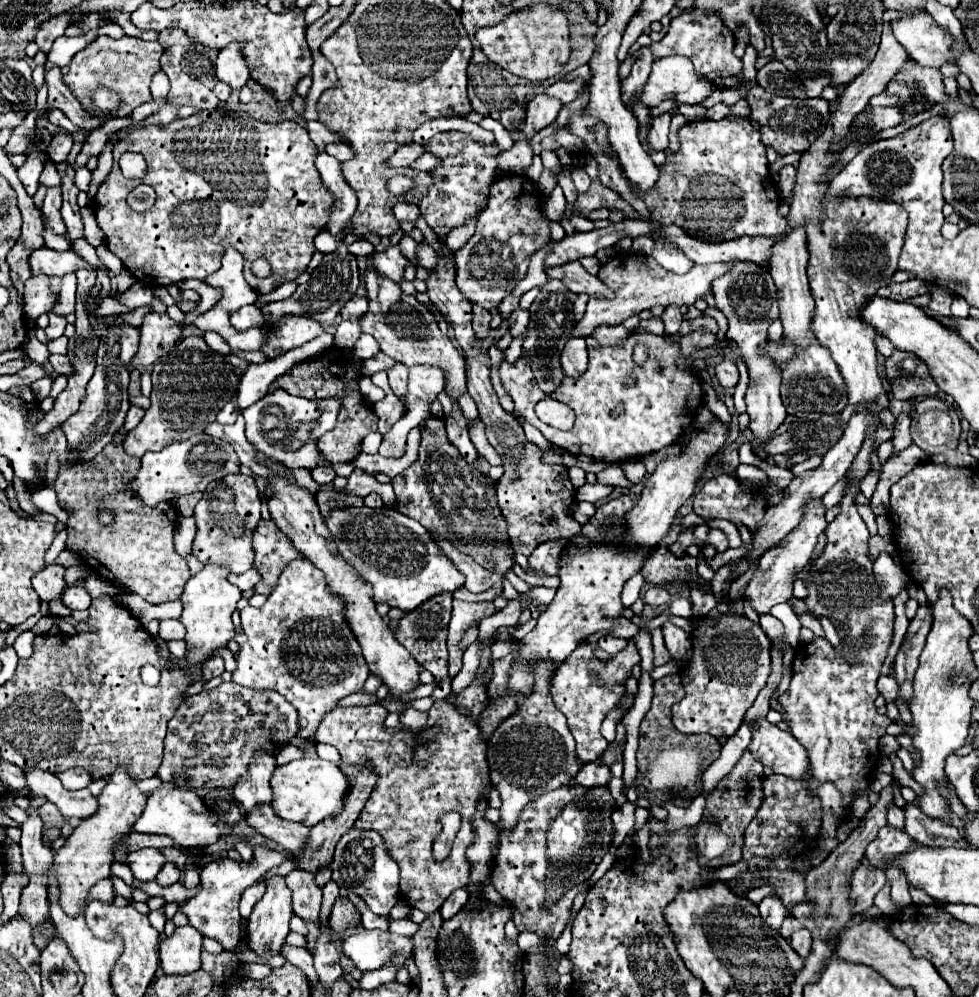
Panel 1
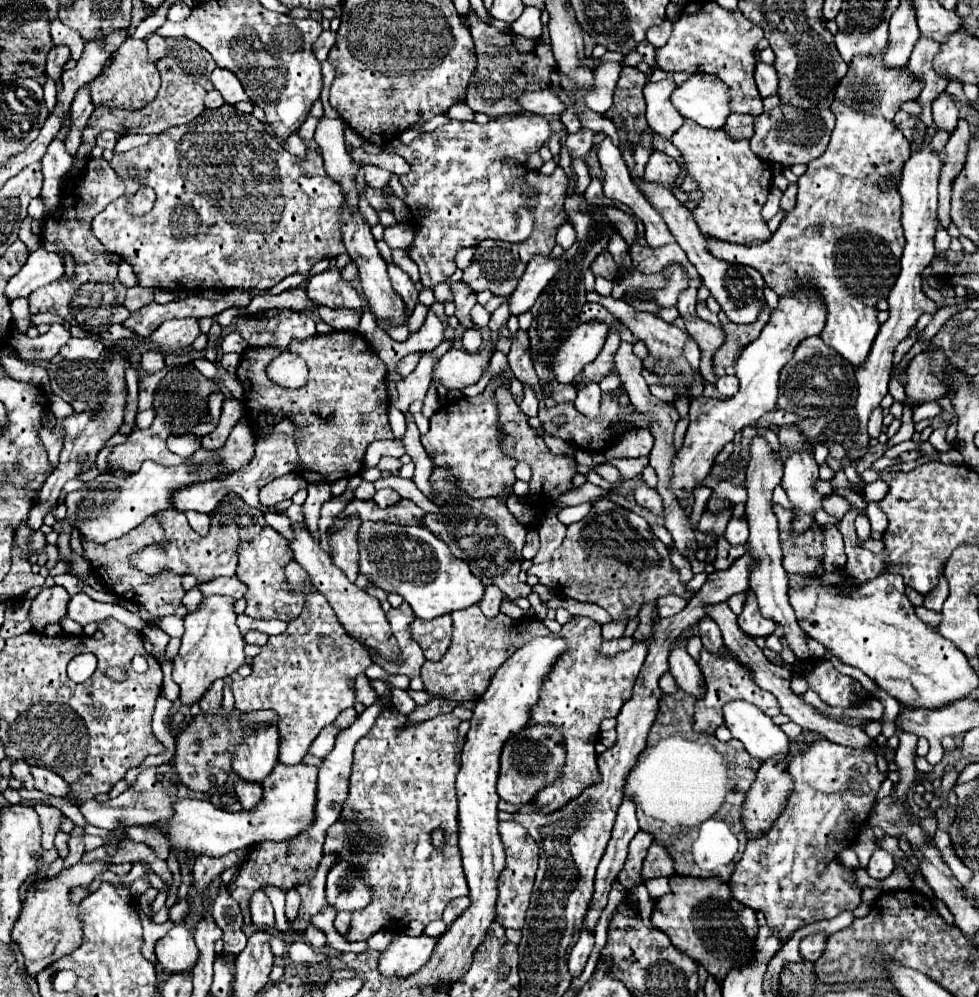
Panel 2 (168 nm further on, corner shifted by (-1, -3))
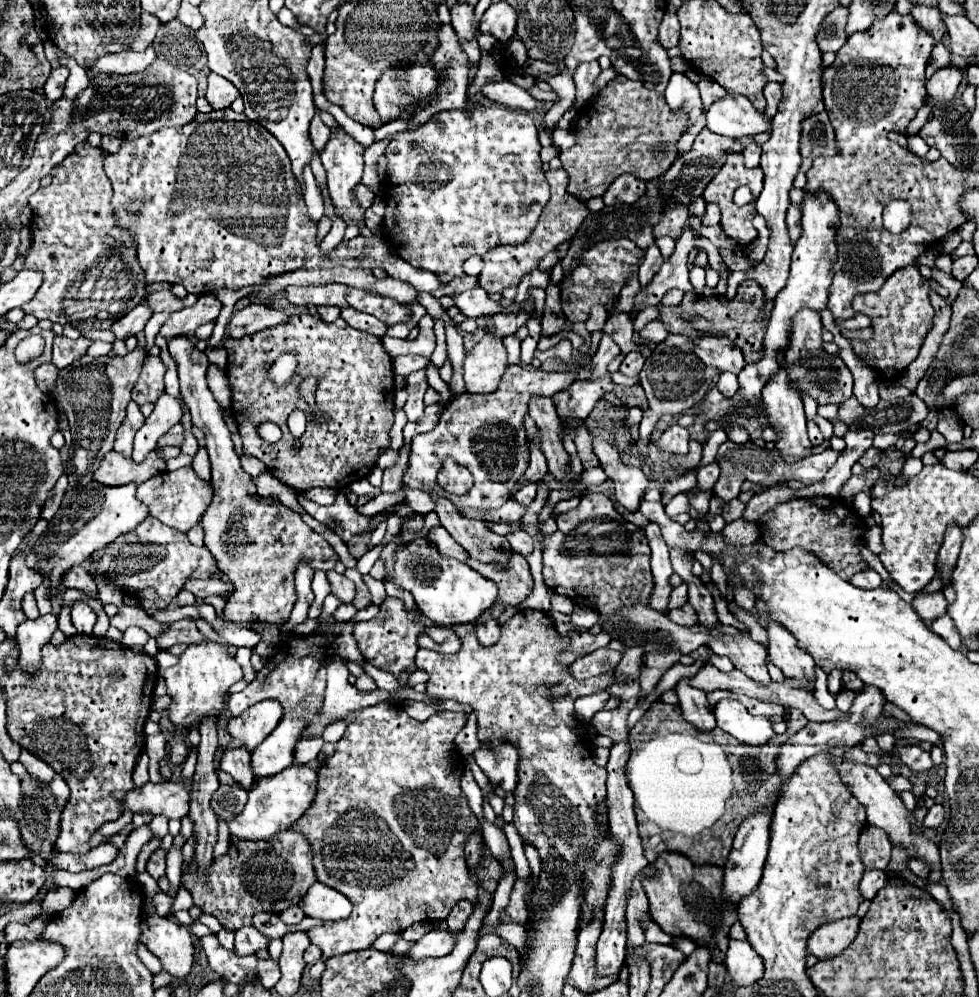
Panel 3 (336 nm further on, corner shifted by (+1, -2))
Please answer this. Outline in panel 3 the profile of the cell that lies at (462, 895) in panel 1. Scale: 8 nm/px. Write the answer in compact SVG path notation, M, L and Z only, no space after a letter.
M461 900L461 902L457 902L457 904L451 908L451 912L449 912L447 920L445 920L451 932L457 932L459 928L463 928L467 916L471 914L471 908L473 908L473 904L471 904L469 900Z

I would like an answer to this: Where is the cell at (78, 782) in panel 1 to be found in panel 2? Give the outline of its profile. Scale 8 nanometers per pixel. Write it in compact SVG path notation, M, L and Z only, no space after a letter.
M31 767L31 775L35 779L35 789L49 795L57 795L57 797L67 797L69 785L57 773L43 767Z

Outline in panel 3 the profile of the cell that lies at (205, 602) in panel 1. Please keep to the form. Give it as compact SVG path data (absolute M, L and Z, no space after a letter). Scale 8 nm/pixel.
M205 640L199 644L189 644L179 656L179 662L167 670L161 670L161 676L165 678L167 694L173 698L169 706L171 722L175 726L189 728L191 724L199 724L207 714L221 714L227 690L243 678L243 668L237 664L227 644Z

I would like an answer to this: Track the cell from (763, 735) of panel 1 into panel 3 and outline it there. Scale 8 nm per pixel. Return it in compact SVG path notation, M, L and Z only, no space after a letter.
M721 700L715 706L717 726L749 746L763 746L775 736L769 716L753 716L739 700Z

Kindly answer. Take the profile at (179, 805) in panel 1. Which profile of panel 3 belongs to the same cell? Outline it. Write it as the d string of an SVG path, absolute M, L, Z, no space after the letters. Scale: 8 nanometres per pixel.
M291 766L279 772L279 776L265 776L249 790L245 810L233 820L225 820L229 838L239 840L271 840L275 834L289 830L313 804L317 794L317 772L307 766Z

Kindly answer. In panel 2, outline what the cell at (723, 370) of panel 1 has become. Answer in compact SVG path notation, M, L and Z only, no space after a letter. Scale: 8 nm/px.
M723 375L719 377L717 381L717 391L723 395L723 397L733 397L739 389L739 381L735 375Z

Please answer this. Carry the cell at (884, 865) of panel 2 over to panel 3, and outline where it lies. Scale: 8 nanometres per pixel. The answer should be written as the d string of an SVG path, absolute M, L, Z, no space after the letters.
M865 870L863 880L859 884L863 898L869 898L871 900L875 896L875 892L885 886L885 882L887 882L885 870Z

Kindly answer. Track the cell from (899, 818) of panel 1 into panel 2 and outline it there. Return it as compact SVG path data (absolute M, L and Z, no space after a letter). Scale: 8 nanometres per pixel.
M899 859L895 860L895 869L893 873L883 881L882 890L898 891L903 889L910 889L912 887L912 881L906 874L903 867L899 864Z

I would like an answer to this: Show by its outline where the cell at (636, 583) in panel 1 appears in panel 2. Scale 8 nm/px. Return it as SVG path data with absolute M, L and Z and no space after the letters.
M613 621L613 623L601 625L601 629L603 629L603 639L619 639L623 635L623 631L625 631L625 623Z

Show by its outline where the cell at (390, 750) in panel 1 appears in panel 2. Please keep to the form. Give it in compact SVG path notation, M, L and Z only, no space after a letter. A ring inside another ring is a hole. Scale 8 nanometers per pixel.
M389 707L381 711L381 717L377 717L373 729L357 741L349 795L343 803L339 819L329 827L323 847L323 853L337 855L337 861L341 861L341 847L351 849L355 855L345 861L349 861L351 867L361 869L363 875L367 873L365 885L373 889L373 901L365 909L351 915L347 941L365 941L377 931L399 933L413 919L427 925L433 919L441 919L443 909L451 899L469 893L457 847L459 821L455 777L459 765L455 763L455 755L459 723L461 721L453 713L445 713L429 721L409 725L405 715L401 715L395 707ZM435 829L445 833L445 845L441 849L435 849L429 839Z

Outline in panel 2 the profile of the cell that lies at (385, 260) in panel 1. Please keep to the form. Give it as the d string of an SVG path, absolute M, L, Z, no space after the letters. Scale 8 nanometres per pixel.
M389 265L389 277L393 283L393 291L401 297L401 301L405 301L405 309L409 309L409 315L413 313L417 301L419 301L419 291L415 289L413 281L409 279L407 273L403 273L397 265Z

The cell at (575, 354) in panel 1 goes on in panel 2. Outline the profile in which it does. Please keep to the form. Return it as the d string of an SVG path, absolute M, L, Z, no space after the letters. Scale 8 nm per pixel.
M591 383L591 385L579 387L577 399L573 401L573 405L579 409L579 413L585 413L585 417L601 417L599 401L601 401L601 389L597 383Z

